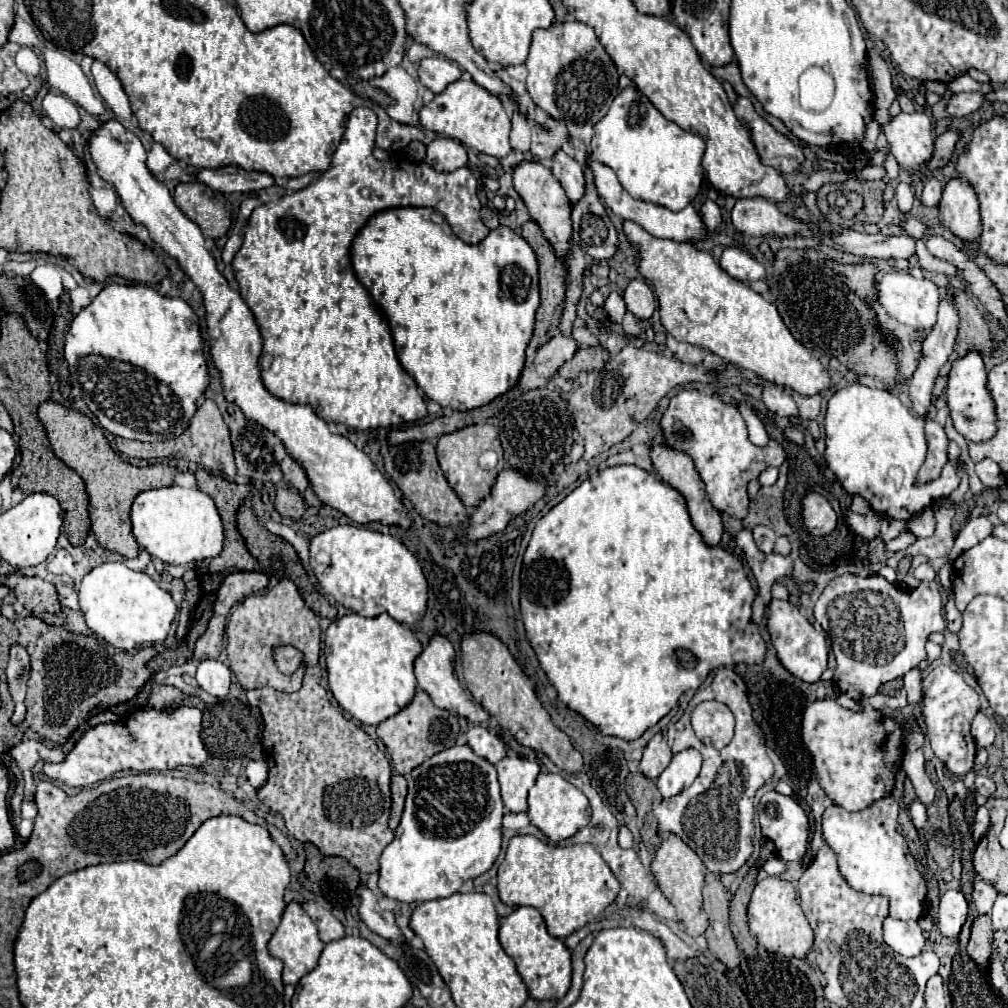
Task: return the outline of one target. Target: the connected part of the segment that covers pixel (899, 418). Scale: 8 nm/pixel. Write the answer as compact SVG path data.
M852 384L828 400L826 466L836 474L838 482L850 496L862 496L870 502L874 512L892 520L908 522L934 500L950 496L950 492L960 486L958 474L964 470L964 462L958 458L944 466L940 478L916 488L914 480L926 452L928 442L924 434L924 418L910 414L898 396L886 390Z

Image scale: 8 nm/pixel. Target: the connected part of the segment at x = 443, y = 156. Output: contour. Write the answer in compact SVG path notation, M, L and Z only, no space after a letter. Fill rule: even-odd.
M438 138L428 144L426 162L438 172L454 172L458 168L468 168L466 148L458 140Z

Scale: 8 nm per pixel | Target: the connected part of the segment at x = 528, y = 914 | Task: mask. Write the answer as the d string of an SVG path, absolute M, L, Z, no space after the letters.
M516 908L510 916L500 918L500 944L506 954L516 962L516 968L522 980L528 986L528 992L536 1000L560 1000L568 988L572 978L572 962L570 950L564 940L548 934L542 914L536 908Z

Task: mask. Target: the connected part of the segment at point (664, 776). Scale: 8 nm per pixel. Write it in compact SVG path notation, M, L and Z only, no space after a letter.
M684 750L672 758L668 768L658 776L656 786L664 800L686 790L700 774L702 756L696 750Z

